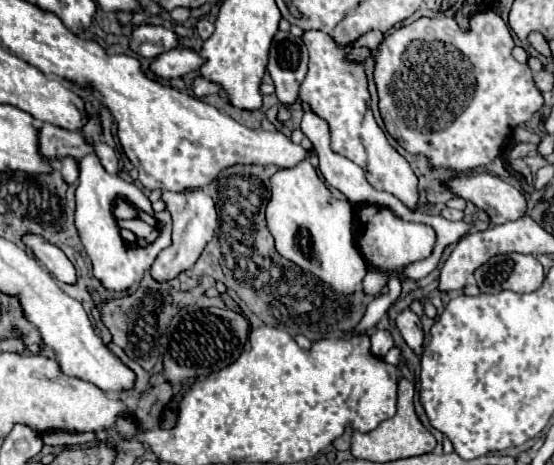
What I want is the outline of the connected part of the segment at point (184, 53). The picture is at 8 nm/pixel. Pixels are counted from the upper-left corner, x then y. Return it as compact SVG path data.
M181 47L181 49L173 49L155 57L149 69L157 77L173 79L173 77L183 77L191 71L197 71L201 65L203 65L203 59L199 57L199 53L195 53L193 49Z

